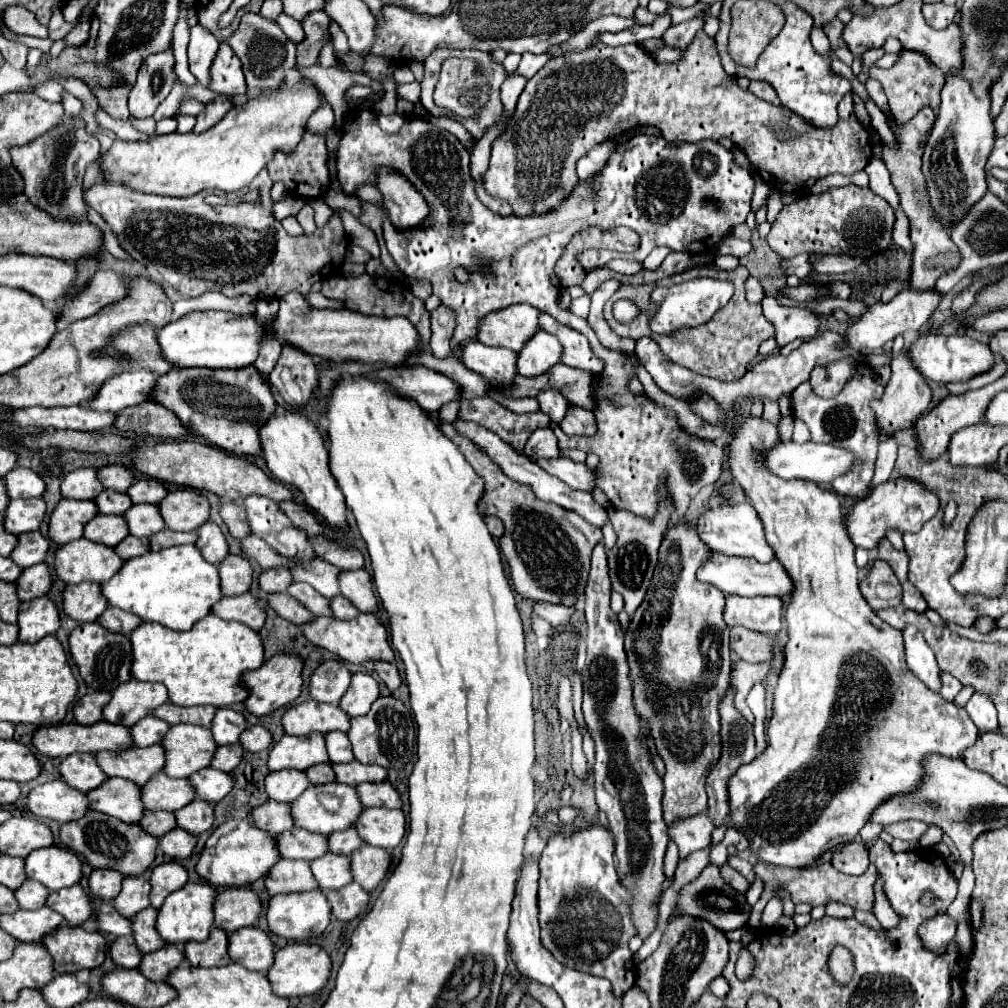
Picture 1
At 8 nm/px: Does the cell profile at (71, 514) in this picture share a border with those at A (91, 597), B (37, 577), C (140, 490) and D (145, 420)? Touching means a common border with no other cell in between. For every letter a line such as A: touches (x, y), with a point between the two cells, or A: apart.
A: apart
B: apart
C: apart
D: apart

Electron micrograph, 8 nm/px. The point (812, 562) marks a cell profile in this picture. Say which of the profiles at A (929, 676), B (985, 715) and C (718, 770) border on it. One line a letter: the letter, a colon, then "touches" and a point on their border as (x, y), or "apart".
A: touches (911, 670)
B: touches (972, 720)
C: touches (731, 777)

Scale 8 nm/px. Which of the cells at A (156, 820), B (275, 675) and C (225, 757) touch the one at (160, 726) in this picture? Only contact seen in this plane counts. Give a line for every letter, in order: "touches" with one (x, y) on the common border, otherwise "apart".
A: apart
B: apart
C: apart

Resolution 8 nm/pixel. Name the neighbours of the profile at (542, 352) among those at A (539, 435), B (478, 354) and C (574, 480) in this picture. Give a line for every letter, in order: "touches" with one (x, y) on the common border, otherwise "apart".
A: apart
B: touches (516, 364)
C: apart

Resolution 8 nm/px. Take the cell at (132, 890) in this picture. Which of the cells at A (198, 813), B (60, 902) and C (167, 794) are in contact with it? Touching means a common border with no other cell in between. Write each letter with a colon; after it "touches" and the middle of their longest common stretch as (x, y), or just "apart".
A: apart
B: apart
C: apart

